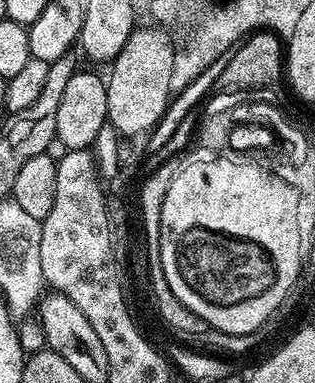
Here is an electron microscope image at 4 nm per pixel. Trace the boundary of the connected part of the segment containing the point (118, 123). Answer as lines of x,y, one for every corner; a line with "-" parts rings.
133,28
122,53
110,65
112,73
107,80
108,122
119,134
137,136
149,132
159,122
168,106
164,104
170,79
170,45
158,31

